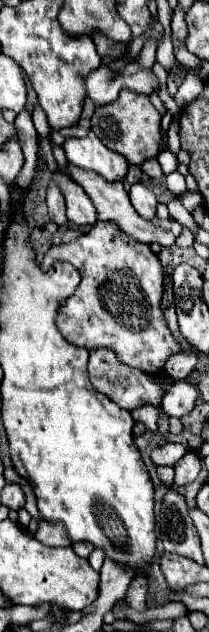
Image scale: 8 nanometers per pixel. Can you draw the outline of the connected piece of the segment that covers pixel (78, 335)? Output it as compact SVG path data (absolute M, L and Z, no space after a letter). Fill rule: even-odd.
M96 222L90 232L82 234L80 238L68 242L68 244L58 244L52 246L46 254L44 260L40 262L40 268L46 272L54 262L66 260L74 268L78 268L82 282L78 284L76 292L72 298L68 298L58 310L58 328L60 332L76 346L82 346L86 350L94 348L110 348L116 352L118 360L132 366L140 368L142 372L148 374L160 374L164 362L180 350L180 342L174 340L170 334L162 310L160 310L160 300L162 300L162 282L164 282L164 270L158 260L158 256L150 250L148 244L136 242L124 232L114 234L114 222Z

